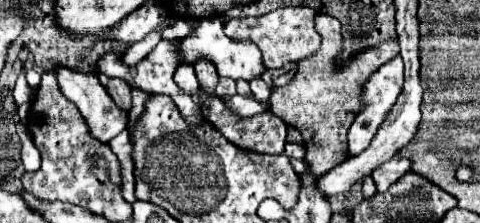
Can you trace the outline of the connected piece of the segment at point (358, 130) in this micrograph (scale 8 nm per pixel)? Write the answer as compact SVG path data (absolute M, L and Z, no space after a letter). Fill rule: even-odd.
M397 55L389 63L385 63L371 79L363 85L363 111L355 117L353 125L349 127L349 153L359 155L363 153L379 123L383 123L387 111L393 107L399 91L403 87L403 59Z

